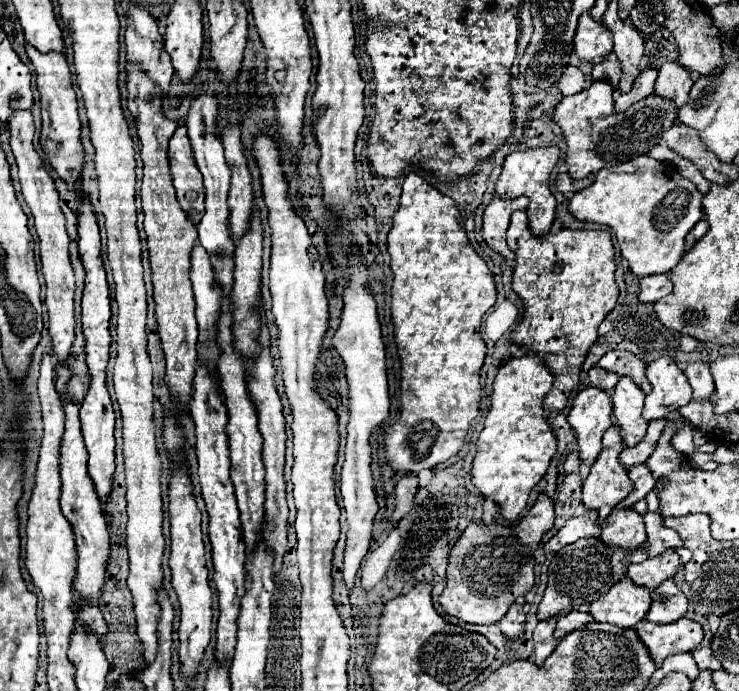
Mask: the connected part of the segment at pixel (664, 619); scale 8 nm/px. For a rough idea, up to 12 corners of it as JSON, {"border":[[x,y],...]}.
{"border":[[674,580],[652,592],[648,620],[672,624],[688,610]]}

